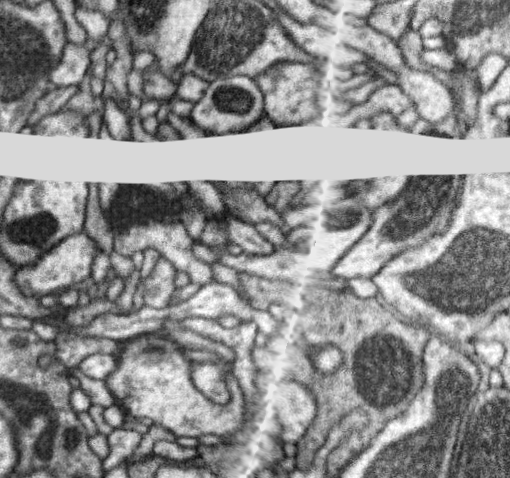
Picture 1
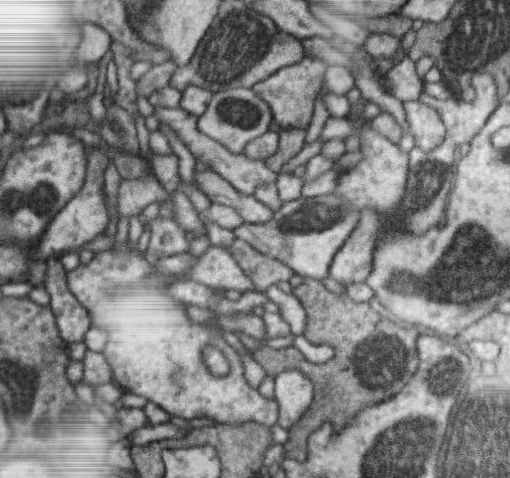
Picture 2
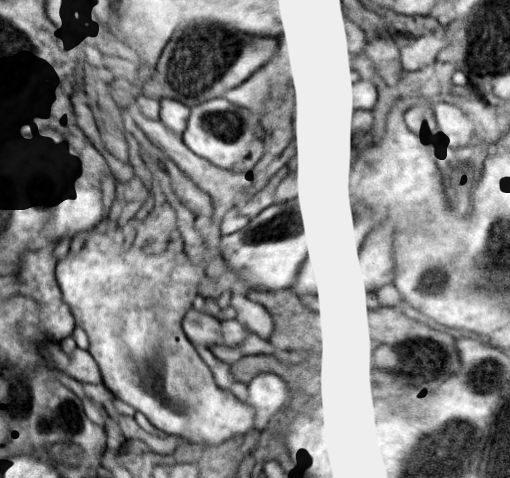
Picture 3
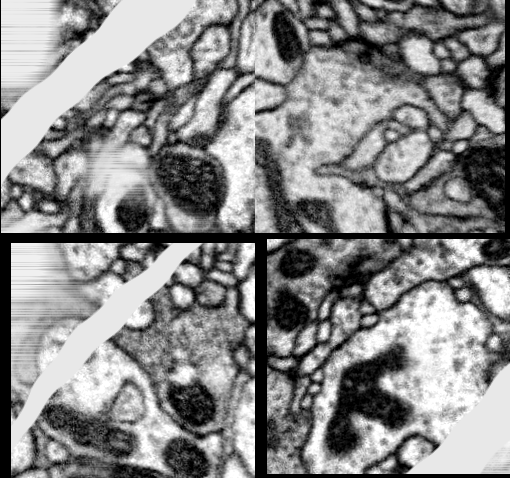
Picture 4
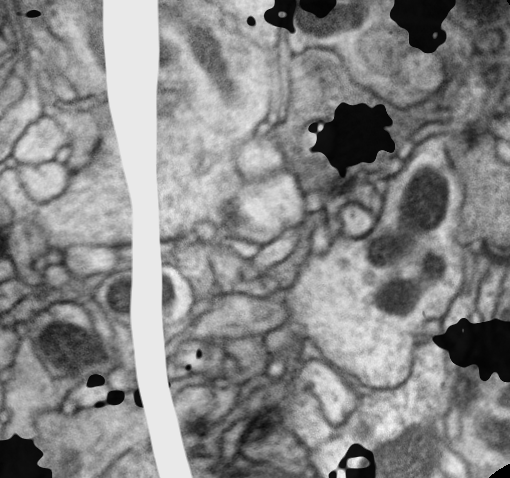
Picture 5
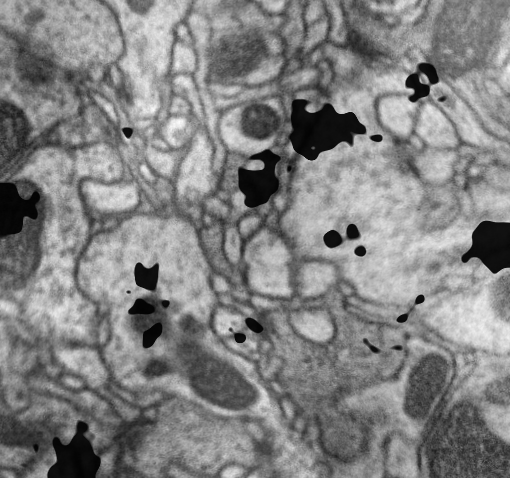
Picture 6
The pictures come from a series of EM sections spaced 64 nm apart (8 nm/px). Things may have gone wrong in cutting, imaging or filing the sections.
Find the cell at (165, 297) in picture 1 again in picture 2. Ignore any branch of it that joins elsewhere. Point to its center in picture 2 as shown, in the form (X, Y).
(168, 239)

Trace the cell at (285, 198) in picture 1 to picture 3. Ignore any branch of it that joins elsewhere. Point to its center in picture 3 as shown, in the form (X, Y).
(279, 134)

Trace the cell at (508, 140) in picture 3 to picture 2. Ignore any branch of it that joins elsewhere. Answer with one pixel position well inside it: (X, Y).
(509, 137)

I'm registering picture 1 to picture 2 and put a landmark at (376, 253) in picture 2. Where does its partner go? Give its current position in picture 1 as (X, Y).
(379, 252)

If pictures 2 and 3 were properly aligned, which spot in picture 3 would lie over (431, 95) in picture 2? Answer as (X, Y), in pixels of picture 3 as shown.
(456, 97)

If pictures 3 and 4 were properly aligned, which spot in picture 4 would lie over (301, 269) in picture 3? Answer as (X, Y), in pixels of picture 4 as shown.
(256, 83)

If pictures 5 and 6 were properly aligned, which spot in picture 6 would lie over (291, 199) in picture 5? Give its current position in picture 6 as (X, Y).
(270, 286)

